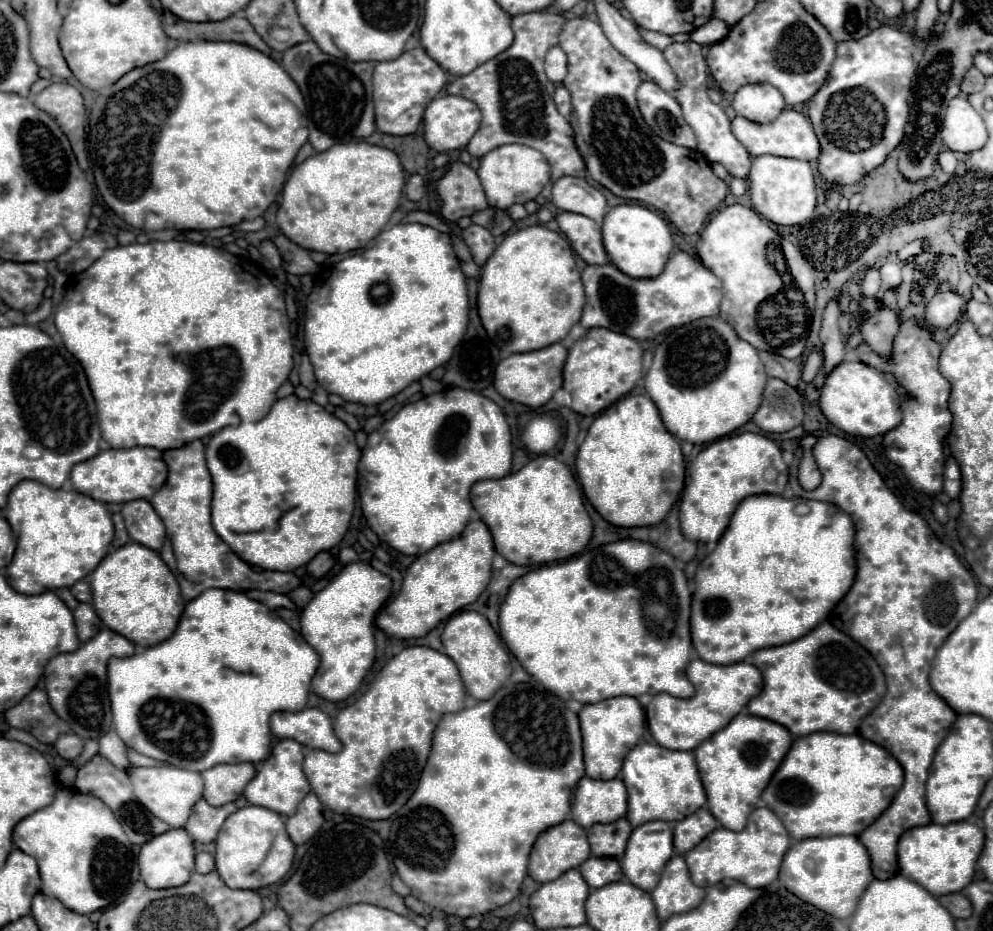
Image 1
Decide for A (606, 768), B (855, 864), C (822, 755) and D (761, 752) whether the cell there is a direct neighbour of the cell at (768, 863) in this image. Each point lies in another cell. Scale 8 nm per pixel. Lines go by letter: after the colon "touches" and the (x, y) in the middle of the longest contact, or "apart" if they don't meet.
A: apart
B: touches (782, 859)
C: touches (780, 820)
D: touches (745, 824)

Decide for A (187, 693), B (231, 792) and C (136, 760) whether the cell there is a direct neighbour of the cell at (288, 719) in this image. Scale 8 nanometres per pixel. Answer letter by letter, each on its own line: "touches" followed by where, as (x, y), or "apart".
A: touches (269, 720)
B: apart
C: apart

